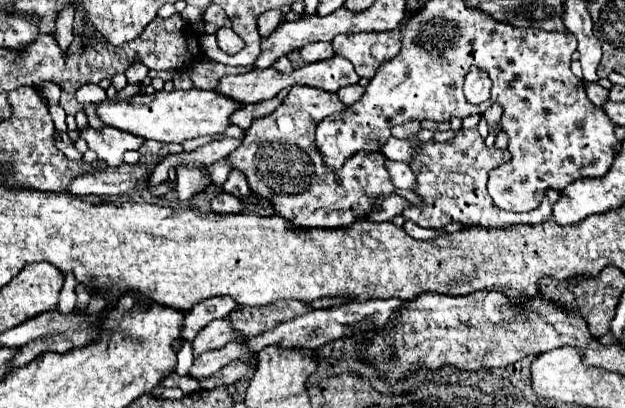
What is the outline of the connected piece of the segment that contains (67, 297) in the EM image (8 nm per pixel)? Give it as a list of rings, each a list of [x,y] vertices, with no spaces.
[[[73,274],[65,276],[65,284],[63,284],[63,290],[61,290],[61,302],[59,302],[59,312],[61,314],[73,312],[73,306],[75,306],[75,286],[77,286],[77,282],[73,282]]]

